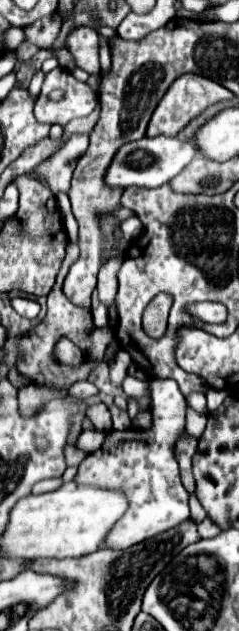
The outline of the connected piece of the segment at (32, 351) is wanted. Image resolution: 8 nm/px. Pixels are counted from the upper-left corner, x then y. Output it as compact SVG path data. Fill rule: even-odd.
M69 243L67 245L67 255L63 259L63 265L59 269L59 275L57 275L57 283L54 284L51 289L51 293L47 296L47 313L45 319L31 327L29 331L23 331L19 335L19 359L17 359L17 369L27 375L29 379L33 379L37 385L45 385L45 387L57 387L57 389L69 389L75 381L81 381L81 379L87 379L89 373L101 363L101 357L105 355L105 347L99 345L99 341L107 339L111 341L113 339L113 331L111 329L99 329L93 325L93 319L91 319L91 313L85 311L85 309L79 309L75 307L63 293L63 279L71 267L71 263L77 259L79 255L79 247L75 243ZM61 337L67 337L71 339L83 353L85 353L85 361L79 365L79 367L69 367L69 365L61 365L57 359L55 359L55 345Z

